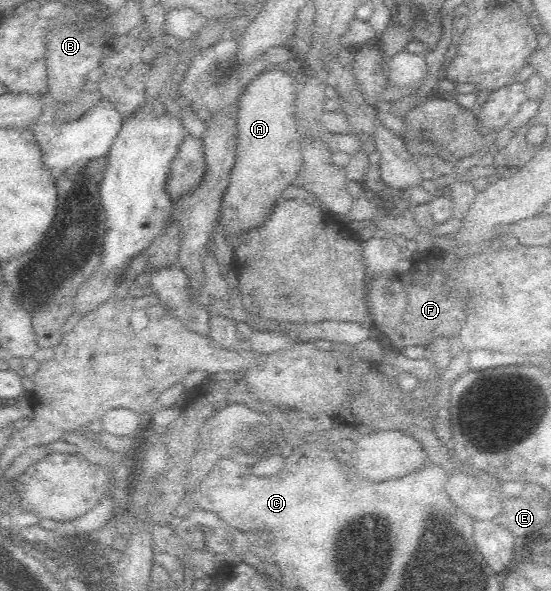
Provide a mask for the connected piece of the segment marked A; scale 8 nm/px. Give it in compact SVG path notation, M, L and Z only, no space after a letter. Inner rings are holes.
M276 66L272 72L264 72L252 80L242 92L236 104L236 149L235 164L229 176L230 186L221 202L221 224L226 240L231 247L238 244L242 232L260 226L274 210L276 200L282 192L296 183L302 166L302 141L294 118L294 100L301 78L299 69L296 76L290 76ZM294 82L298 82L294 90Z

